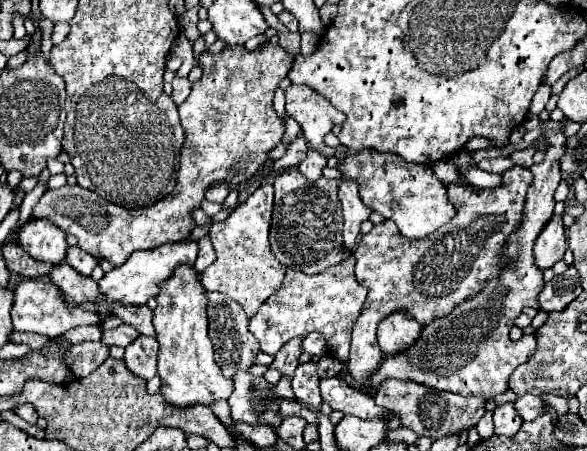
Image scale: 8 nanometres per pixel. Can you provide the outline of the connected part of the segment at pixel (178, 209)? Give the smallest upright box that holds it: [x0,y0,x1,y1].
[32,44,294,266]

